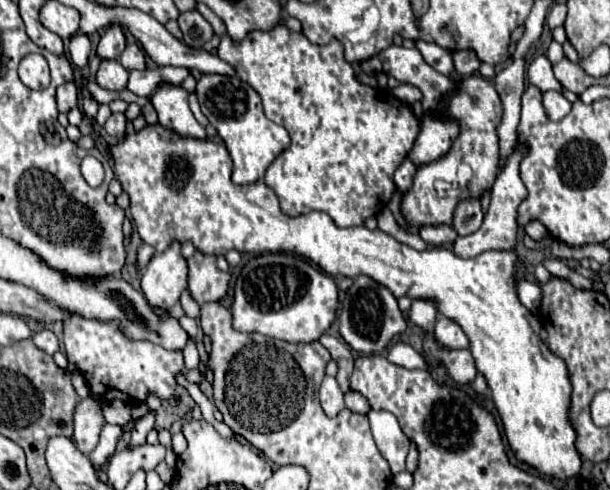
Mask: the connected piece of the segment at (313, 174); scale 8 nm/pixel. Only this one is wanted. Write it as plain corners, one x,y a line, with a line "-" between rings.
277,24
273,30
253,30
239,44
231,42
229,34
223,34
217,54
237,70
239,78
247,80
259,92
265,116
281,124
291,136
291,146
283,150
265,172
265,182
279,196
281,210
287,216
323,210
337,226
361,226
367,218
377,216
379,210
387,206
397,190
393,172
407,158
419,134
421,120
413,114
411,106
401,104
383,90
363,84
345,60
343,44
339,40
317,46
311,44
303,32
291,32
287,26

